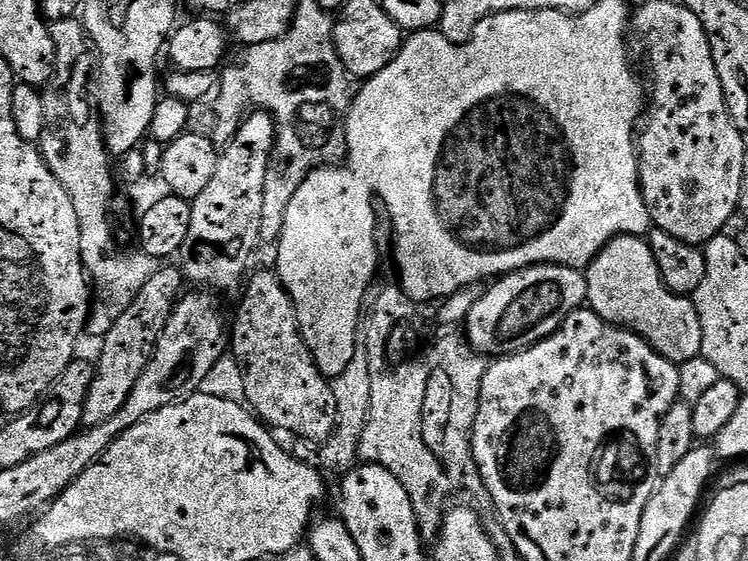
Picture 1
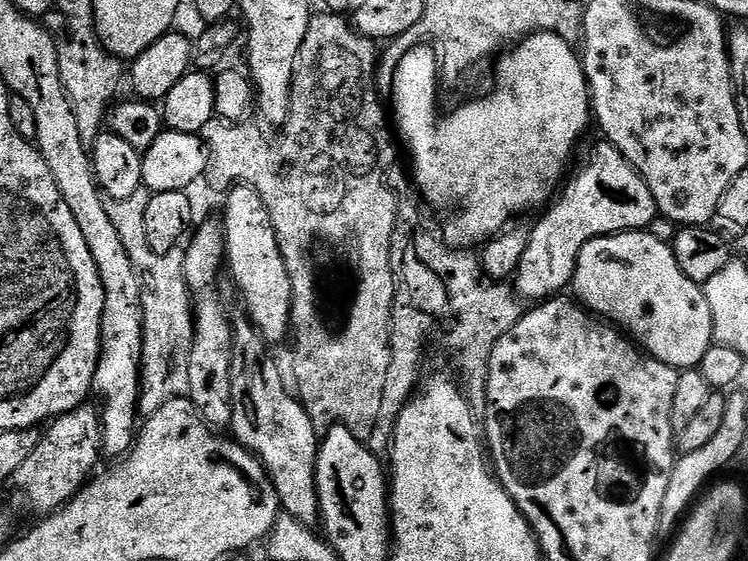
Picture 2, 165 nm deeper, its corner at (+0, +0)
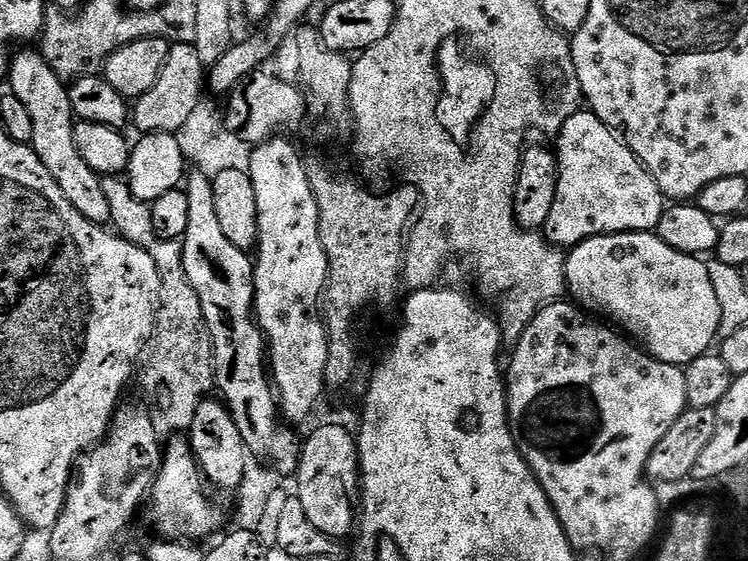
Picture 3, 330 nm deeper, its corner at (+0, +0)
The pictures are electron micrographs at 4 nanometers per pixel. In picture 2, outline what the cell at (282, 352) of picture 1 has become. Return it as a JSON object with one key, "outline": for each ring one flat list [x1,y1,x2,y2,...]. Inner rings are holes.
{"outline":[[239,183,228,189,223,197,223,212,226,266,232,270,237,286,244,291,247,319,269,345,280,344,287,338,288,331,294,328,292,287,290,270,286,270,270,214,258,194,247,185]]}

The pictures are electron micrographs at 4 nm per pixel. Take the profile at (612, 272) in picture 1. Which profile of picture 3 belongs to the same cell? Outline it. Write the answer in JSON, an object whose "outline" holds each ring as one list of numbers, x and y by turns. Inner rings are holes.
{"outline":[[615,232,613,236,583,240,567,253,564,265,571,299,581,309,611,322,656,360,683,366,717,343,722,309,714,295,708,264,701,257,687,256,666,246,655,232]]}

